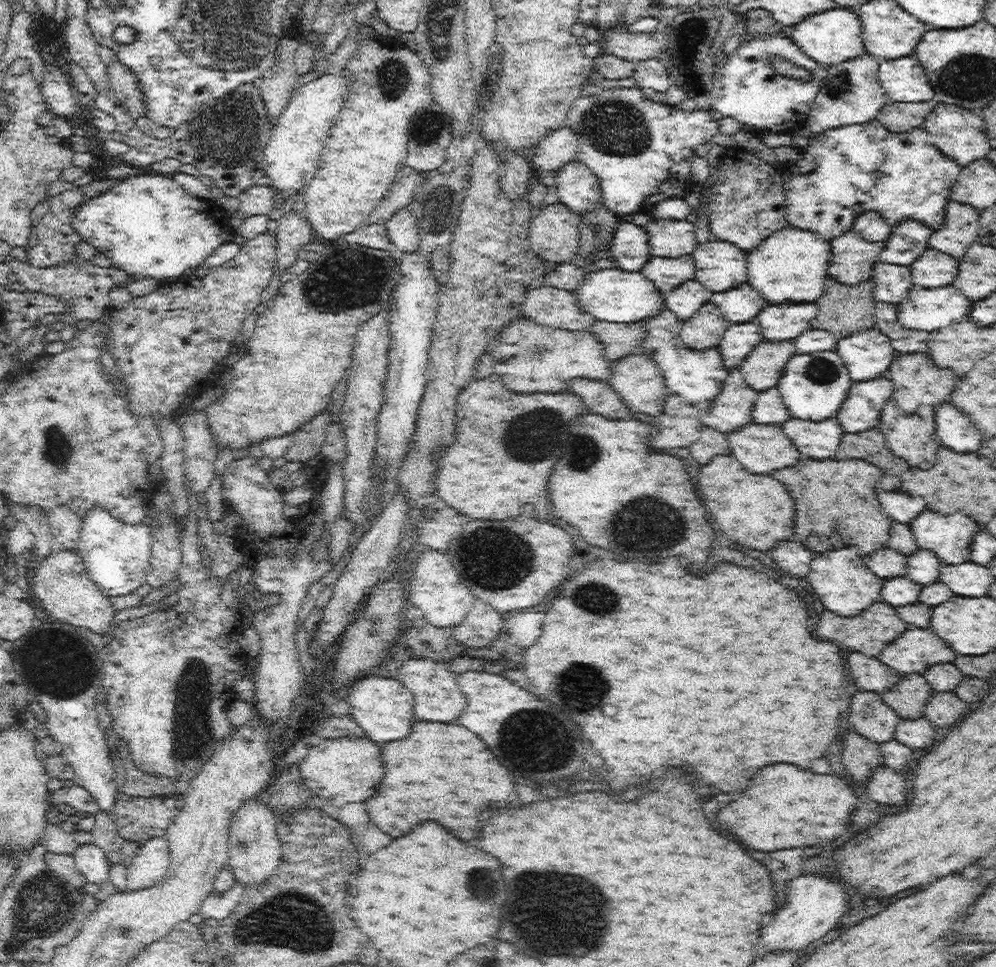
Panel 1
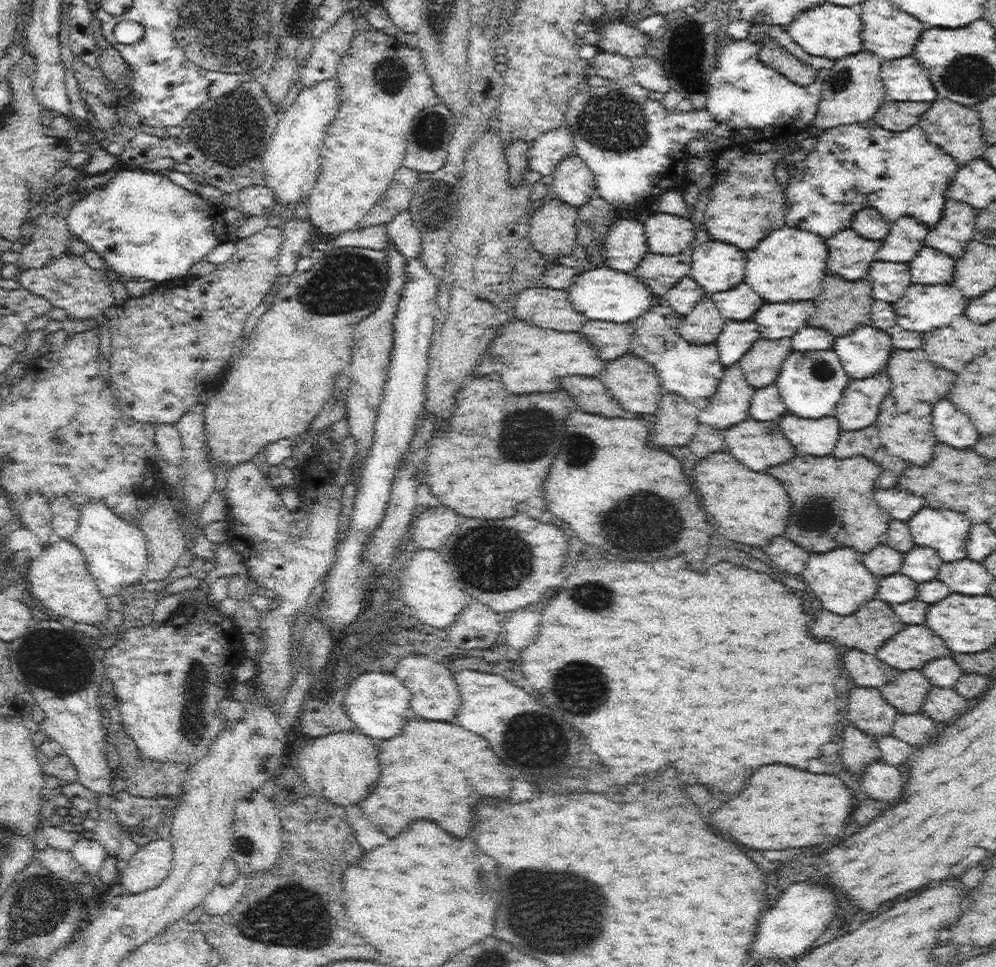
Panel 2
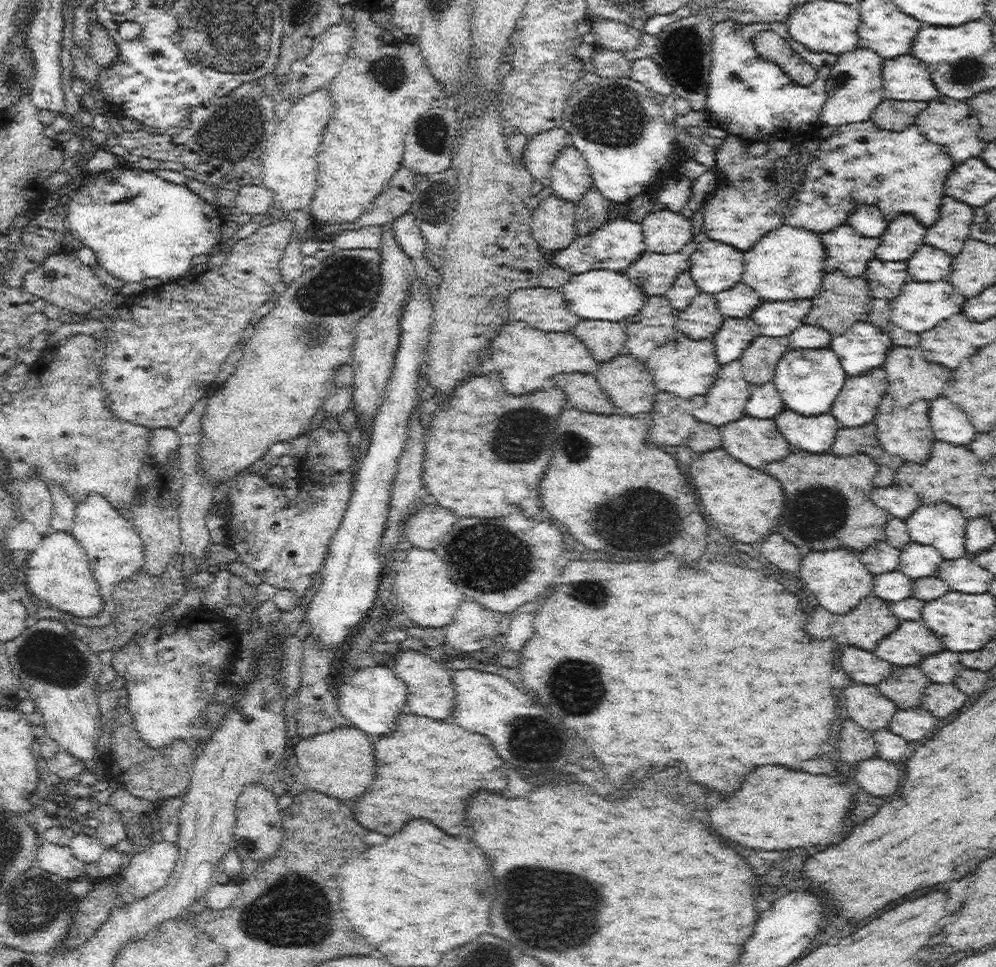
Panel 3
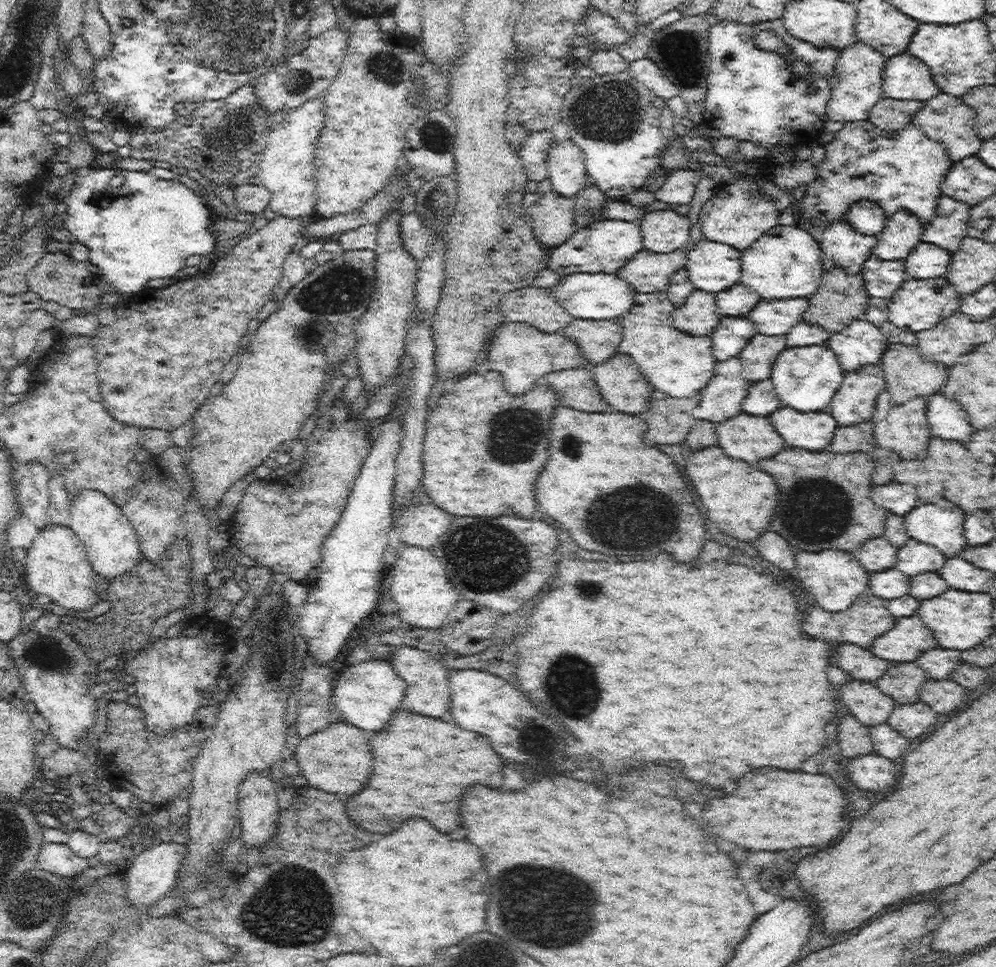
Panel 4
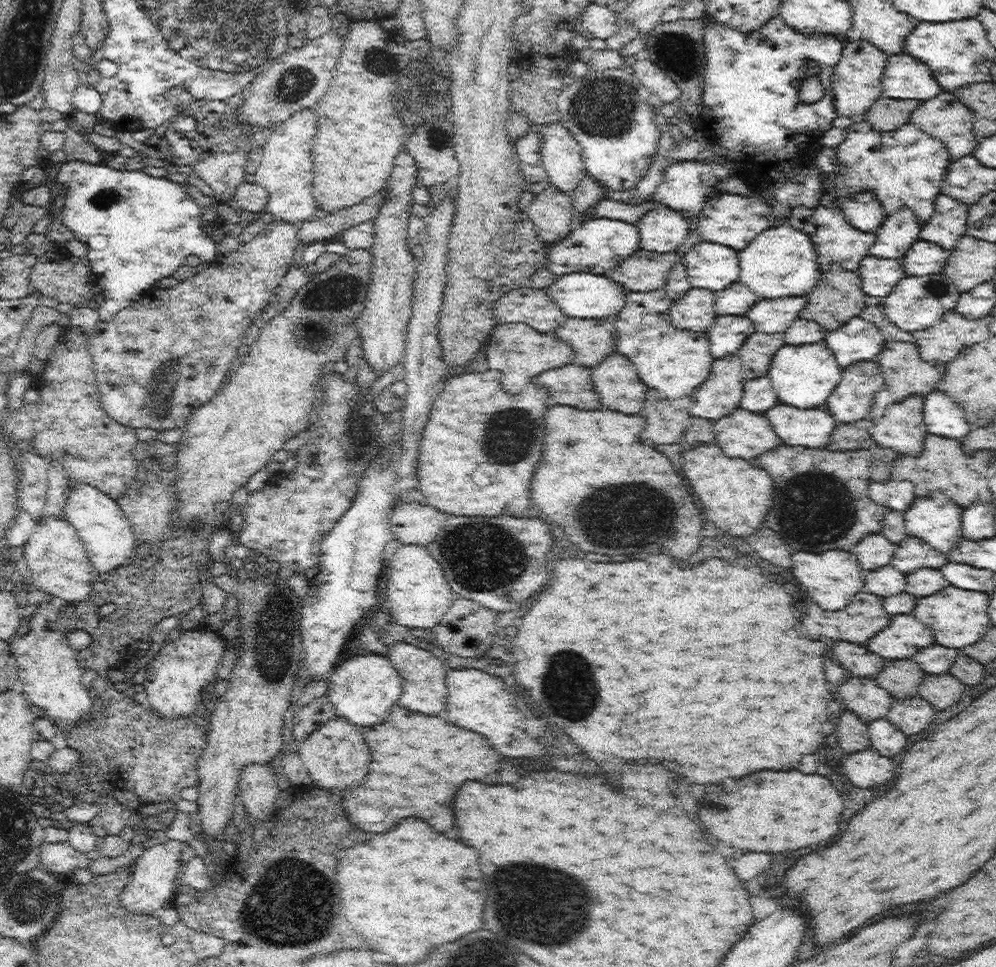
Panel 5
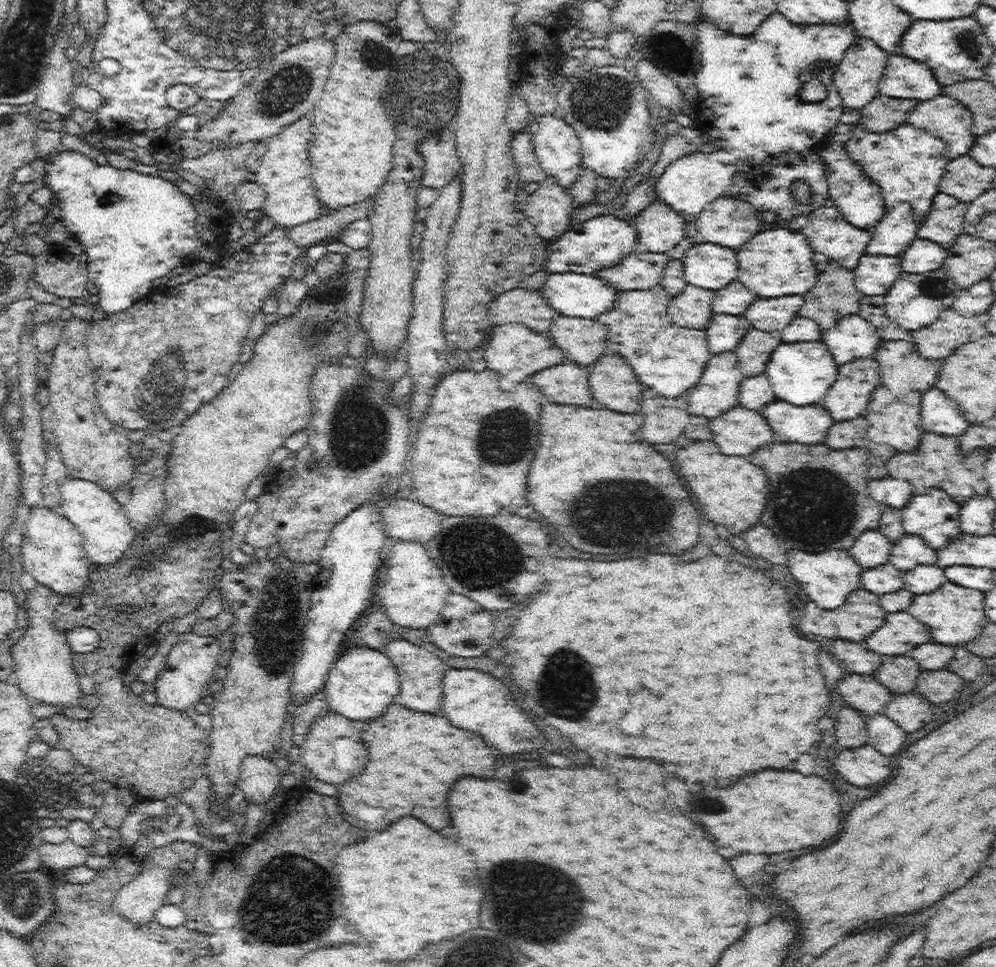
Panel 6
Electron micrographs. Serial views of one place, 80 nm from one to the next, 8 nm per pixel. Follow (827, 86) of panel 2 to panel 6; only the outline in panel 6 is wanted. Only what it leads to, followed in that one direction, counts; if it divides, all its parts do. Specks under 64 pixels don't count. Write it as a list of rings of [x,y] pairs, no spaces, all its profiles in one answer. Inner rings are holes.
[[[857,37],[855,41],[845,50],[840,64],[833,70],[832,80],[836,85],[837,92],[842,100],[841,108],[860,110],[868,102],[880,94],[879,82],[881,81],[888,53],[882,50],[876,42],[866,37]]]

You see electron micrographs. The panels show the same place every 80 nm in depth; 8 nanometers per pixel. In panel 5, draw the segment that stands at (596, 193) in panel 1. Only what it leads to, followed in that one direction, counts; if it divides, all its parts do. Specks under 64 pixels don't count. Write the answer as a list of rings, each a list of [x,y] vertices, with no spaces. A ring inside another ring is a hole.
[[[551,124],[543,128],[542,160],[548,183],[561,193],[572,194],[588,176],[583,161],[583,148],[564,126]]]

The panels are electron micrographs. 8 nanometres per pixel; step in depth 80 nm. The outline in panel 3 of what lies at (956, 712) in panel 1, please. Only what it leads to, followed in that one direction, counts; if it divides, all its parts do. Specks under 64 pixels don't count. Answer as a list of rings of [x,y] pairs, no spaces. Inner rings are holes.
[[[952,682],[950,684],[930,683],[922,697],[921,707],[936,718],[948,718],[966,704],[966,696]]]

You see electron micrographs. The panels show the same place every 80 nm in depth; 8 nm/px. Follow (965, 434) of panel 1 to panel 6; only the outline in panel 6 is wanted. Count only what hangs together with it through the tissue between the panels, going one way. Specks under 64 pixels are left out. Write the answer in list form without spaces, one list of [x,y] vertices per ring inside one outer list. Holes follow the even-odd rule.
[[[930,388],[928,392],[924,392],[920,414],[922,414],[924,428],[928,432],[954,436],[954,434],[964,434],[969,427],[958,406],[938,388]]]

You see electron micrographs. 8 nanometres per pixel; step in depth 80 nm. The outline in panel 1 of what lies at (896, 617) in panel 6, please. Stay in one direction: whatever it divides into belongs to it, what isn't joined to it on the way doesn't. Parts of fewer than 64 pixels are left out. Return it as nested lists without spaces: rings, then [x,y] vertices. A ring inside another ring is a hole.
[[[907,630],[877,658],[902,676],[926,673],[934,665],[953,663],[958,653],[946,646],[932,630]]]

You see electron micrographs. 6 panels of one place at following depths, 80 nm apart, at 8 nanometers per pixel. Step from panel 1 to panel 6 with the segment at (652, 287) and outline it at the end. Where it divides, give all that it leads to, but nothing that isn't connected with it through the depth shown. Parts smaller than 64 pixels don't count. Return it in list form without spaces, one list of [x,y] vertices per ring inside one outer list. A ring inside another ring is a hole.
[[[550,273],[540,291],[547,303],[556,310],[558,315],[568,317],[598,318],[615,307],[619,292],[607,279],[596,274]]]

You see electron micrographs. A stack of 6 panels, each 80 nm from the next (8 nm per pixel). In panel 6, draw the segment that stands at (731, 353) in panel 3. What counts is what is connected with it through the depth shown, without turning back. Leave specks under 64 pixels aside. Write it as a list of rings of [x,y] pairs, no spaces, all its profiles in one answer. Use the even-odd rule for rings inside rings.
[[[714,313],[711,324],[705,330],[711,354],[734,351],[750,328],[751,322],[743,315]]]

